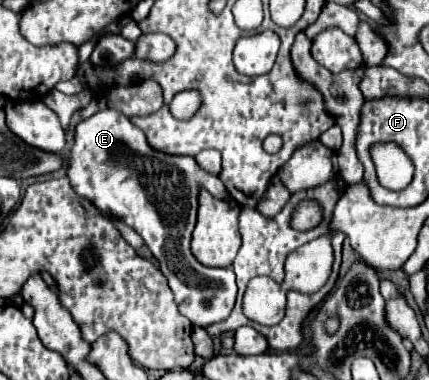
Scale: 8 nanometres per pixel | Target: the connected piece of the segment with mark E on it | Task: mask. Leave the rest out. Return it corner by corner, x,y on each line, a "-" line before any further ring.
106,109
76,125
68,179
80,197
90,199
98,209
112,213
144,239
174,291
180,313
188,317
192,325
204,327
224,321
236,301
234,271
230,267
210,269
198,263
190,253
198,191
204,187
216,199
224,199
228,193
220,177
200,169
194,157
170,157
168,153
150,149
144,133
130,123
124,113

